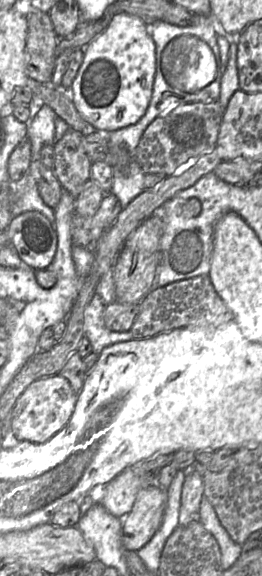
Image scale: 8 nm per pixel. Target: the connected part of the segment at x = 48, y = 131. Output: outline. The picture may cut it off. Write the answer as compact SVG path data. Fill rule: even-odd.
M44 104L36 115L26 123L26 137L31 143L31 161L40 160L41 149L55 143L55 117L54 110Z

